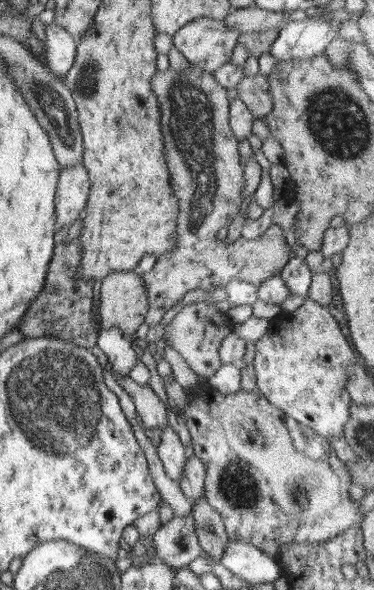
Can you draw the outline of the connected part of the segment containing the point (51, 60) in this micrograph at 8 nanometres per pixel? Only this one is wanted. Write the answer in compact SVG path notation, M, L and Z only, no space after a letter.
M54 21L45 25L45 36L47 36L47 53L43 57L45 69L63 81L76 60L78 41Z

